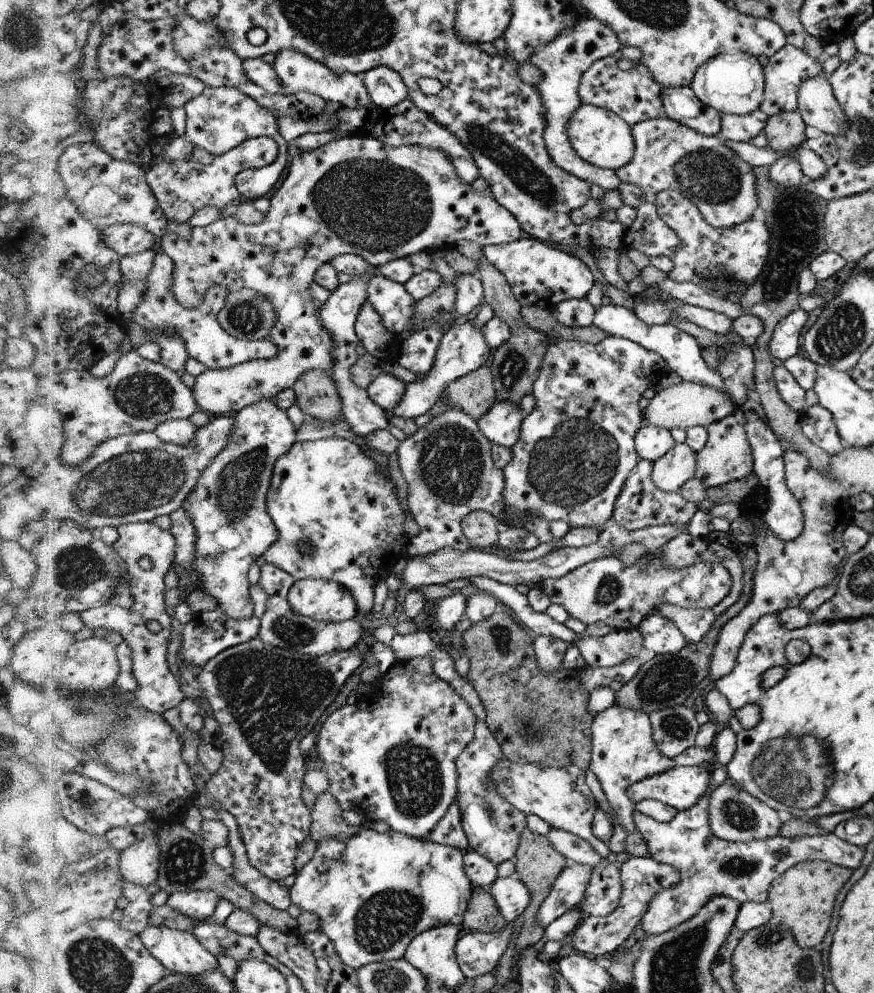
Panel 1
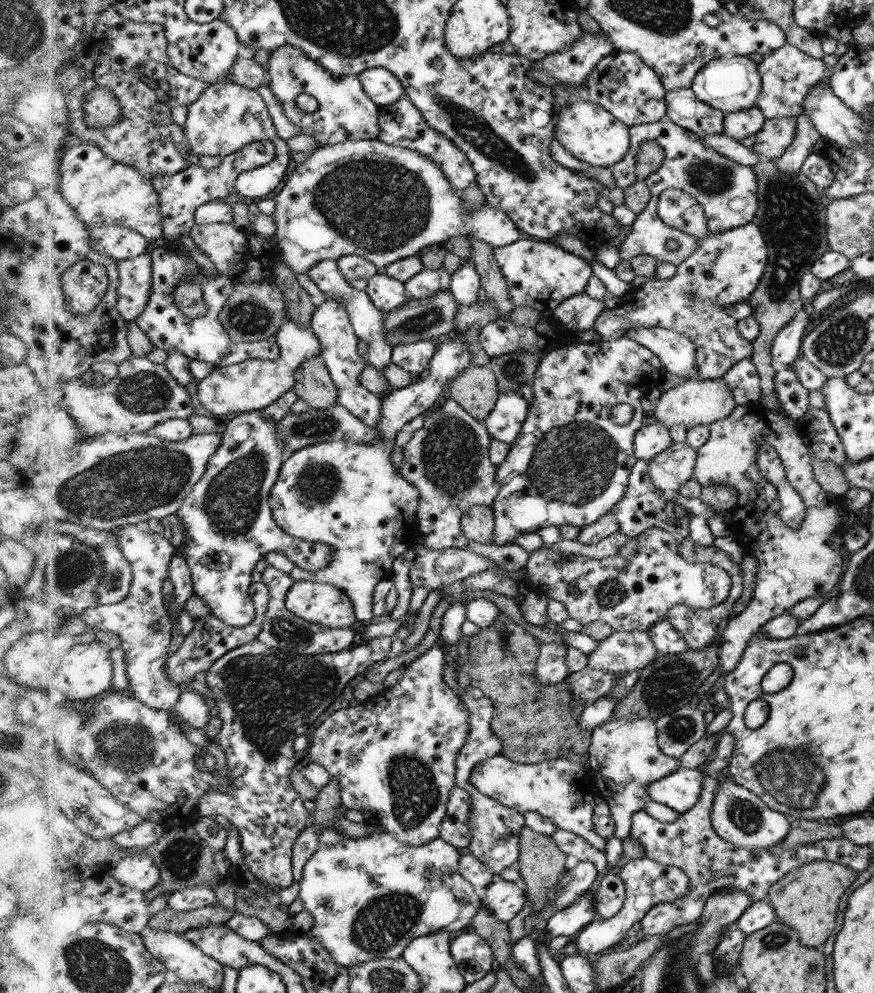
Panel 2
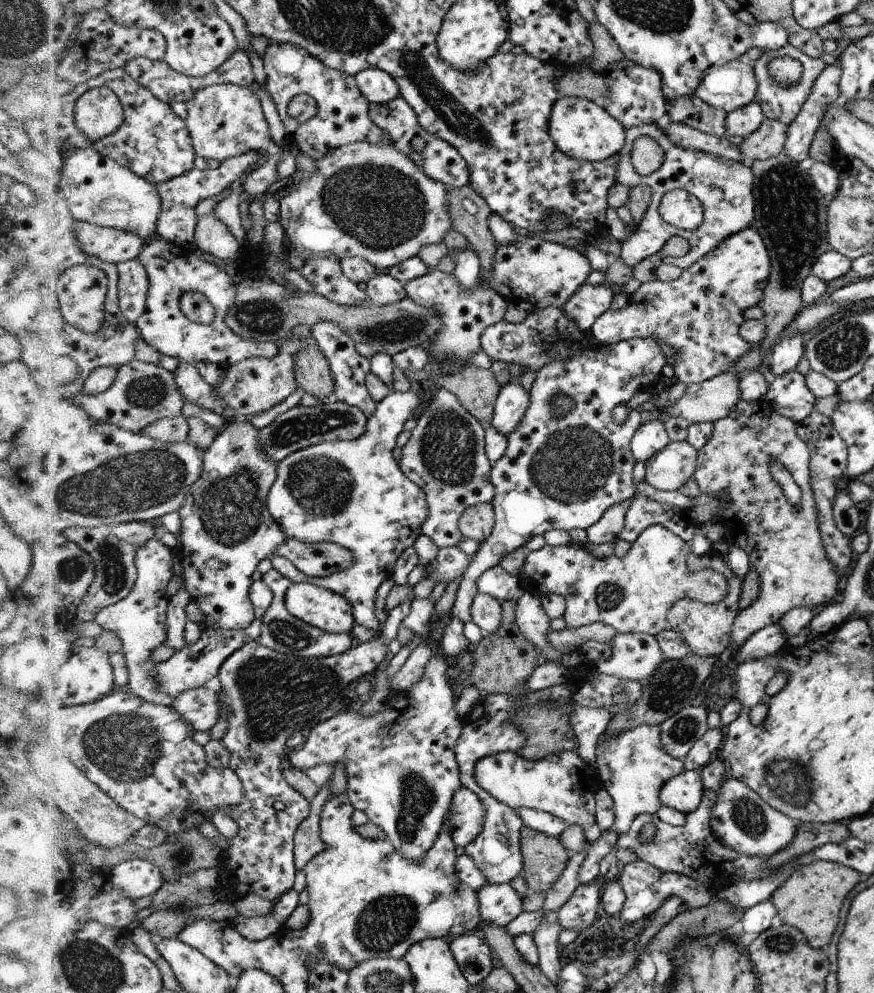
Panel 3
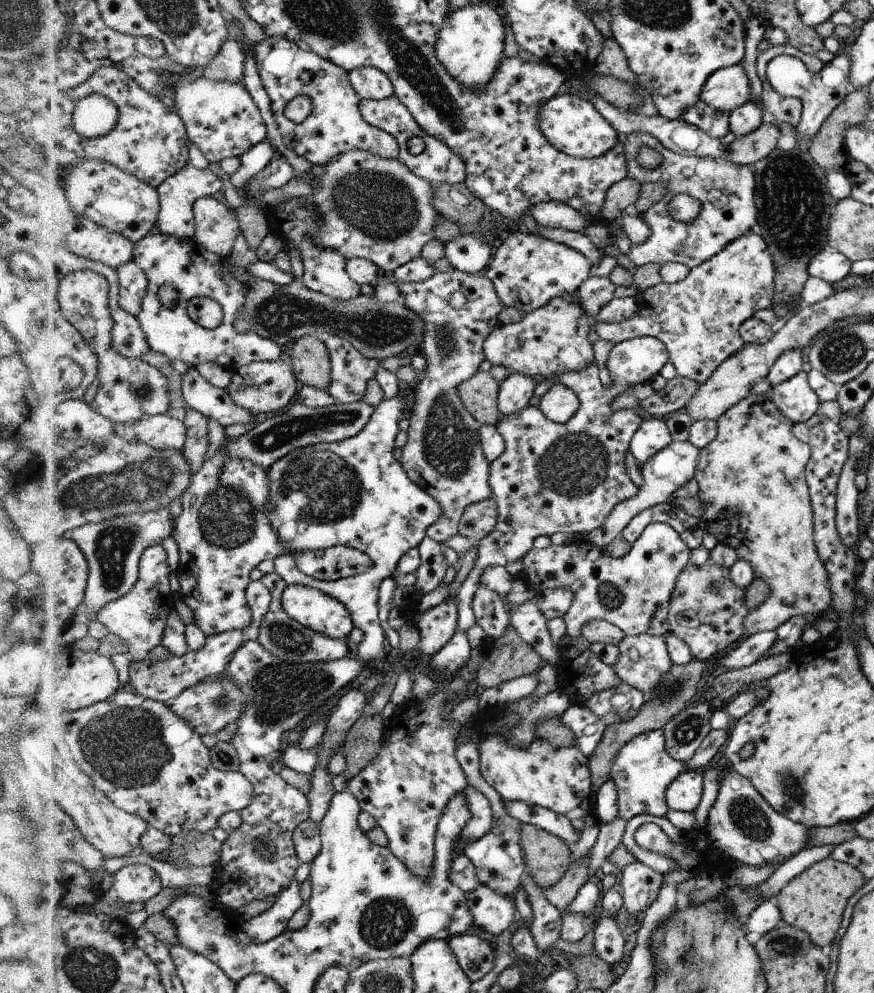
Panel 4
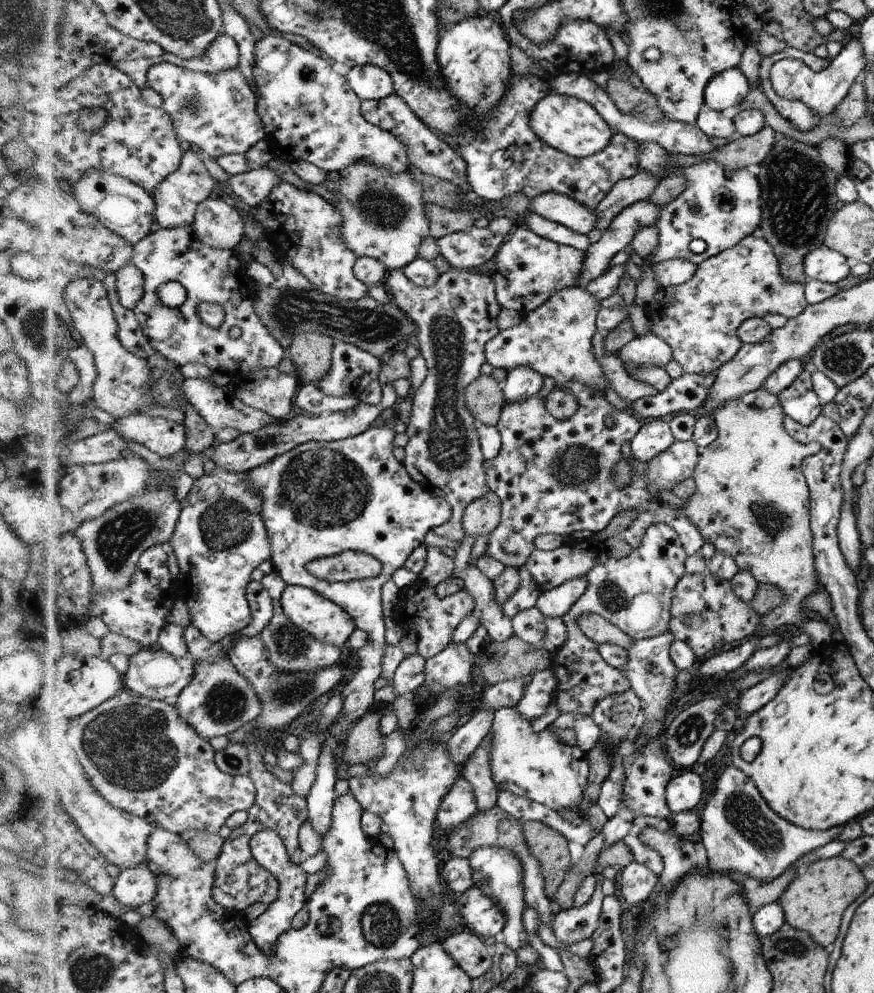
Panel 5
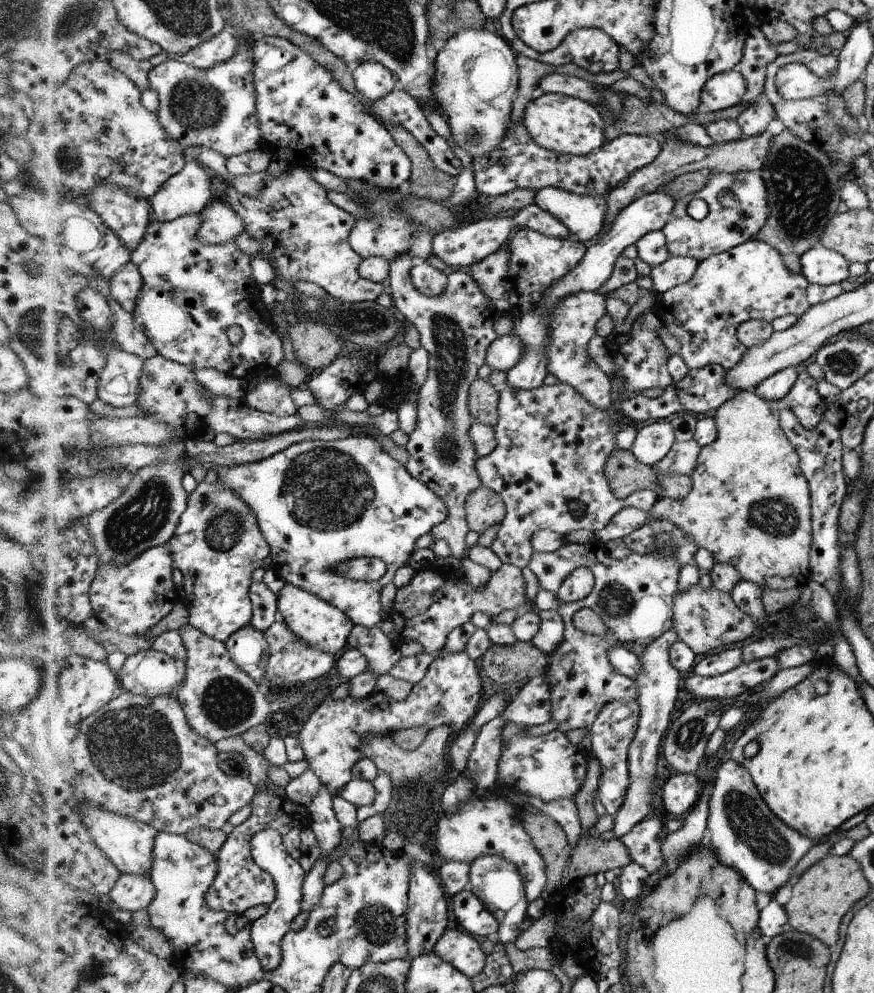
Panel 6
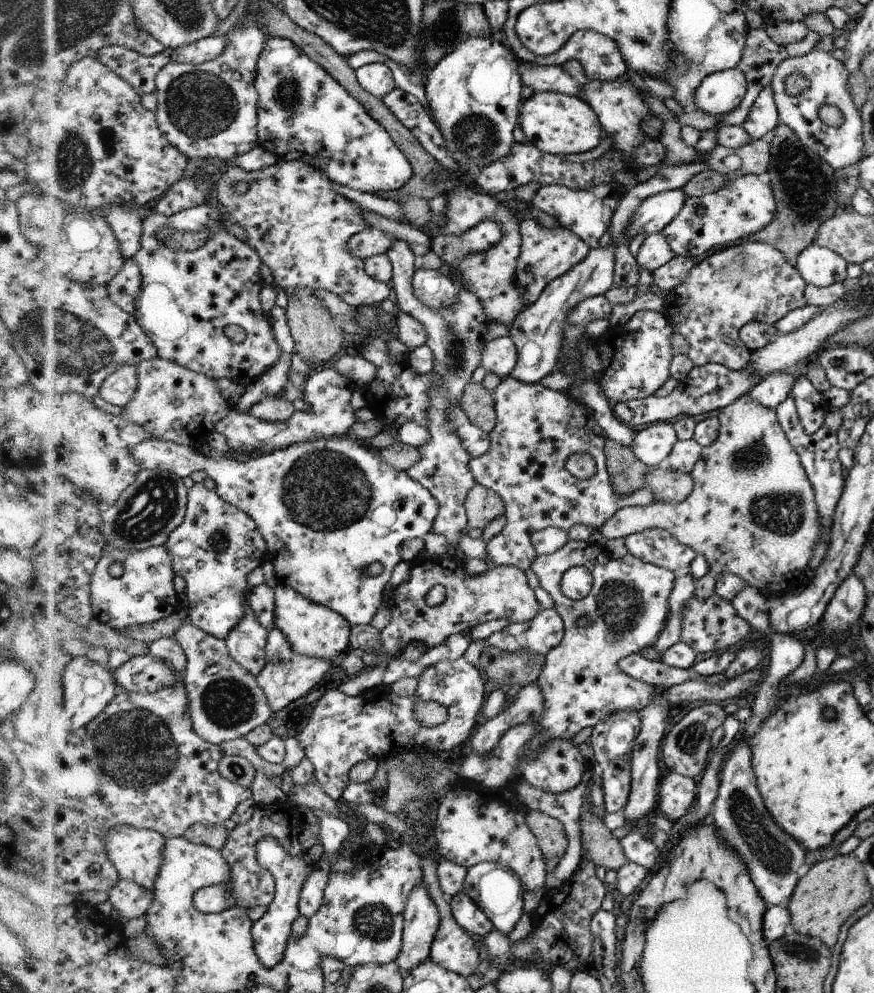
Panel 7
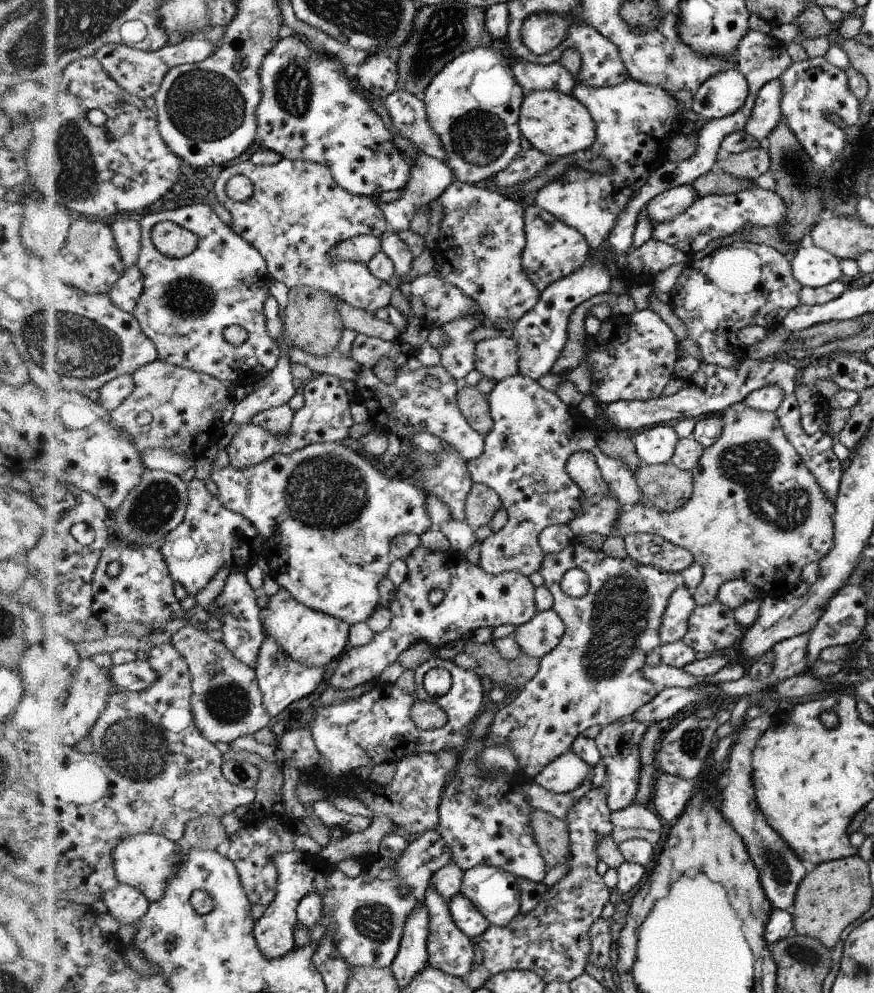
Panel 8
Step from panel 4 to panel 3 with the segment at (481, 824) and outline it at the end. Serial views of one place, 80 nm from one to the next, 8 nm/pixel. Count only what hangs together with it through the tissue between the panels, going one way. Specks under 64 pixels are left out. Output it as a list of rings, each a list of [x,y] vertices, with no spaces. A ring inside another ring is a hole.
[[[462,786],[453,798],[450,811],[453,815],[449,817],[449,822],[444,824],[449,826],[454,844],[461,852],[482,834],[486,809],[475,792]]]

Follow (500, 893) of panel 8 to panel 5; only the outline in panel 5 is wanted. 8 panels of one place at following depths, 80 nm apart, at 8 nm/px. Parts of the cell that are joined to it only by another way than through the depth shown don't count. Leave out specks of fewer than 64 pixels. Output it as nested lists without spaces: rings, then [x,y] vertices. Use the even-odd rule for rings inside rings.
[[[482,847],[468,858],[472,869],[472,882],[483,893],[493,900],[505,915],[505,926],[498,936],[514,951],[528,943],[528,936],[524,932],[522,924],[522,912],[524,912],[524,891],[522,888],[522,863],[521,859],[513,851],[504,847]]]

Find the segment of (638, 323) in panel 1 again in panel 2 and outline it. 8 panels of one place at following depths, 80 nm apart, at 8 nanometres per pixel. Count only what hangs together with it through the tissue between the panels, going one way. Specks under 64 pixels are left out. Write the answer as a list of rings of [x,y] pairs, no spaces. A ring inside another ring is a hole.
[[[656,327],[651,329],[630,329],[625,338],[634,339],[654,352],[661,360],[663,370],[676,376],[692,380],[697,373],[695,346],[678,331]]]

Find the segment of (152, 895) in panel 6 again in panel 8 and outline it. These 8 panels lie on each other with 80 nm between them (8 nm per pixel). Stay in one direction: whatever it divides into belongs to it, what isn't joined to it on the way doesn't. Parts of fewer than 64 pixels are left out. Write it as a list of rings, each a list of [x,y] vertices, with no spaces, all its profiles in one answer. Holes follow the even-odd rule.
[[[121,883],[110,893],[106,893],[102,900],[112,913],[124,926],[132,926],[142,920],[151,907],[151,900],[138,887]]]

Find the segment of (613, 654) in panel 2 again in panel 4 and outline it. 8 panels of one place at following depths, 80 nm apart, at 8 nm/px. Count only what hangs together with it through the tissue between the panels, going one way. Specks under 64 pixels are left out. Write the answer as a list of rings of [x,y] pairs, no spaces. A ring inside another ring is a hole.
[[[626,635],[618,646],[620,654],[617,663],[613,665],[616,674],[624,683],[637,688],[644,693],[652,693],[660,684],[661,678],[674,666],[667,651],[665,635]]]

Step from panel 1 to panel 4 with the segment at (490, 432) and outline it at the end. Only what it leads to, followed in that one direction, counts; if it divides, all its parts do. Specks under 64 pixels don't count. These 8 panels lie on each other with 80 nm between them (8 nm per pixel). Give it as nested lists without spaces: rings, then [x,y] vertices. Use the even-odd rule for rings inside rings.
[[[512,372],[500,383],[500,417],[520,413],[534,400],[538,383],[530,375]]]

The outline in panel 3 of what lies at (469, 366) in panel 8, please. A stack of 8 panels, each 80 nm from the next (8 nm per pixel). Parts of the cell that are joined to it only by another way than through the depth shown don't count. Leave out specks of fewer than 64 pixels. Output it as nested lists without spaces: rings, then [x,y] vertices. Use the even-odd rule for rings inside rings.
[[[432,268],[424,276],[404,284],[408,298],[417,305],[434,309],[441,320],[441,325],[431,336],[427,349],[431,360],[439,365],[442,374],[456,374],[472,365],[470,358],[482,352],[483,334],[489,326],[496,325],[504,318],[509,302],[485,281],[483,279],[470,288],[463,287],[454,273],[444,273]],[[444,387],[426,389],[432,392],[430,404],[416,420],[416,427],[411,430],[408,442],[402,447],[400,467],[410,480],[417,483],[425,491],[430,514],[424,526],[424,534],[428,535],[440,547],[456,547],[460,538],[464,537],[460,529],[460,520],[469,506],[492,503],[496,496],[496,487],[492,483],[492,460],[485,451],[485,427],[477,418],[462,406],[460,399]]]

